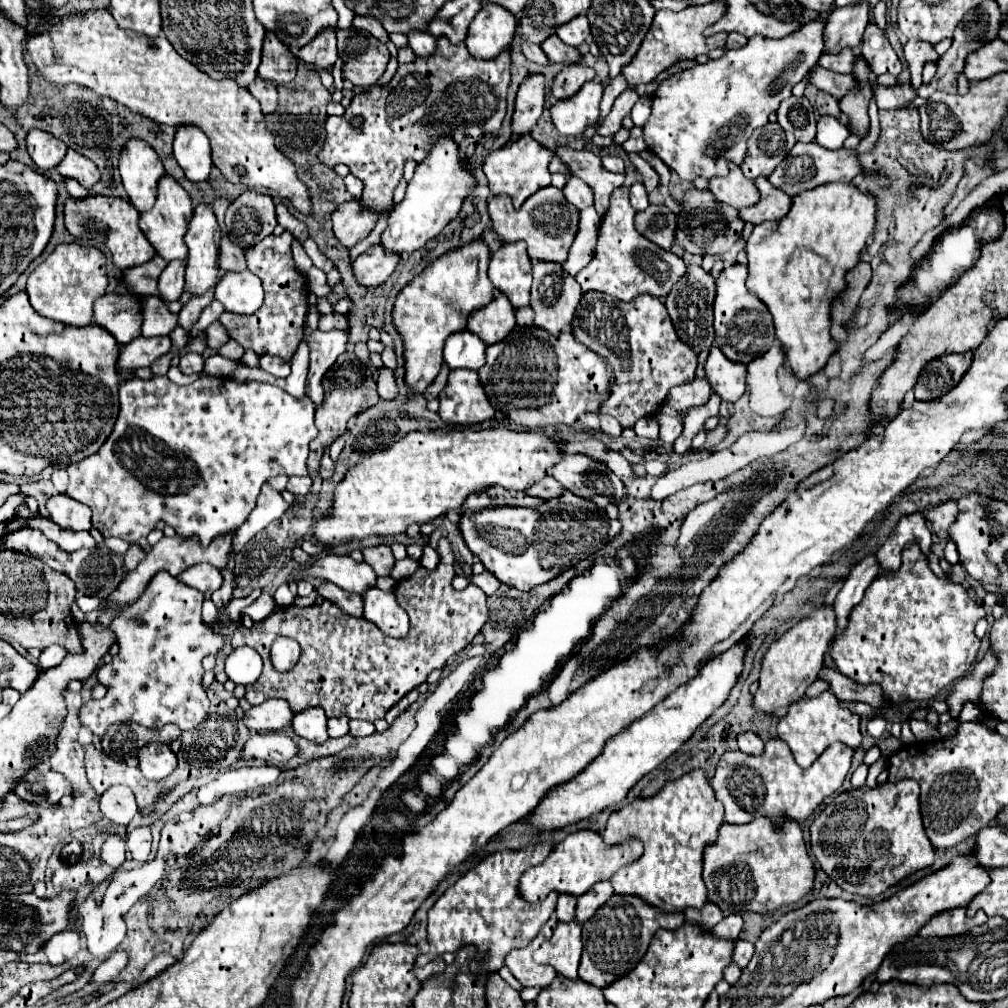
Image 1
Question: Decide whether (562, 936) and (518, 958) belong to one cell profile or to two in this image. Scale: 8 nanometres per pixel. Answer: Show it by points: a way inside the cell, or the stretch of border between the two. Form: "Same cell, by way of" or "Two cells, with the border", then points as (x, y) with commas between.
Two cells, with the border (558, 921), (552, 937), (534, 952), (534, 960), (536, 962), (551, 965), (558, 974)

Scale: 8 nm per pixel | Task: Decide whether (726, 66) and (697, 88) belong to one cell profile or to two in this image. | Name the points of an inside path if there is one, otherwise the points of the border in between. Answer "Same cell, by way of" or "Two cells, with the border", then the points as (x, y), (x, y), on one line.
Same cell, by way of (712, 79)

